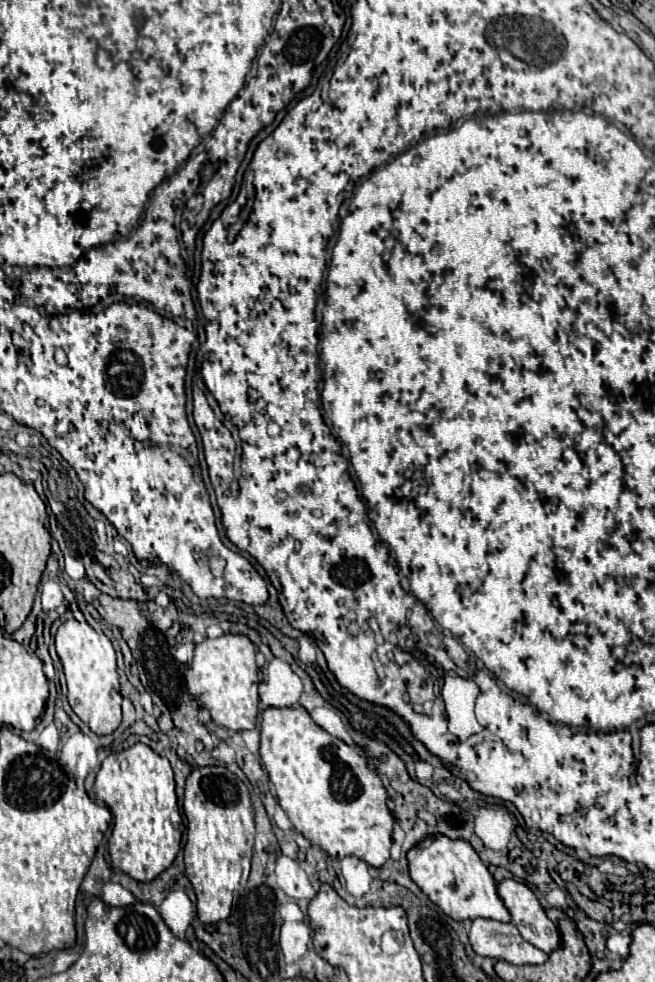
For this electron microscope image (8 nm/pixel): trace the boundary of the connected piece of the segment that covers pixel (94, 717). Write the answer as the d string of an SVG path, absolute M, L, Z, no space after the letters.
M76 602L70 603L69 609L74 618L66 620L56 632L56 652L64 664L64 674L68 682L68 704L78 714L78 718L90 726L94 734L106 736L112 734L122 720L122 696L116 676L114 648L106 634L96 632L88 624L80 624L86 620Z

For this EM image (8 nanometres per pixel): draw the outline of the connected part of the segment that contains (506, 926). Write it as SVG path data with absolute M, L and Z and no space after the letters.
M474 918L468 938L476 954L506 960L510 964L542 964L548 958L546 952L526 942L510 922Z

